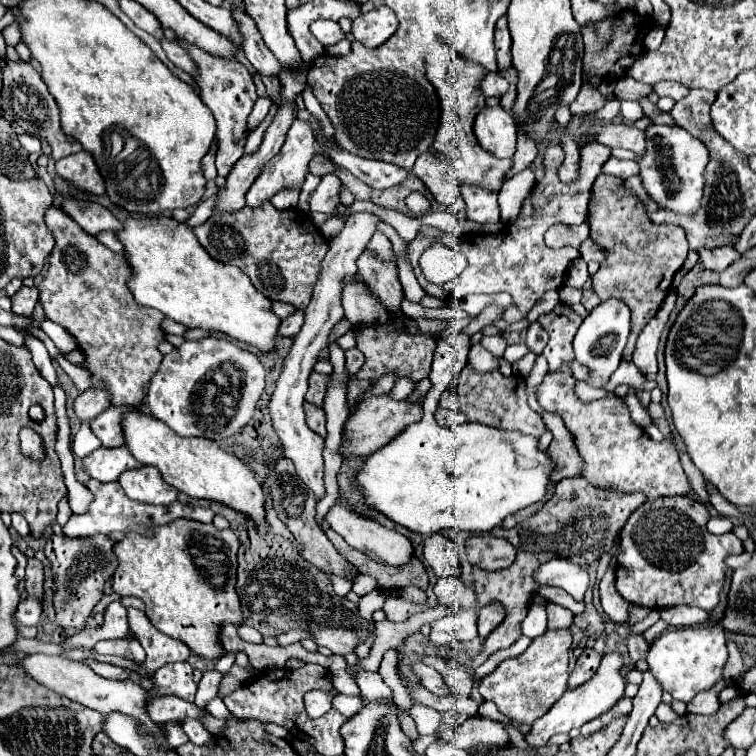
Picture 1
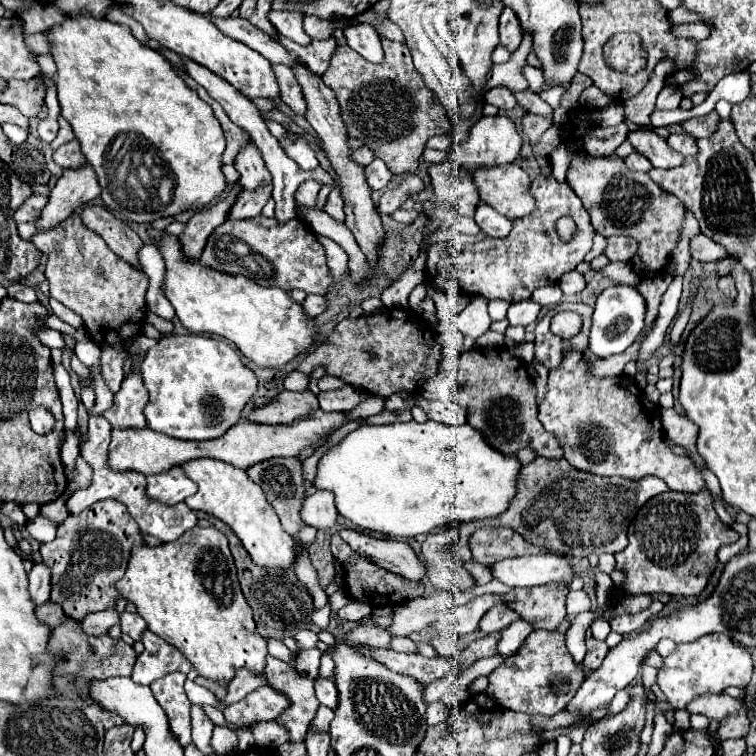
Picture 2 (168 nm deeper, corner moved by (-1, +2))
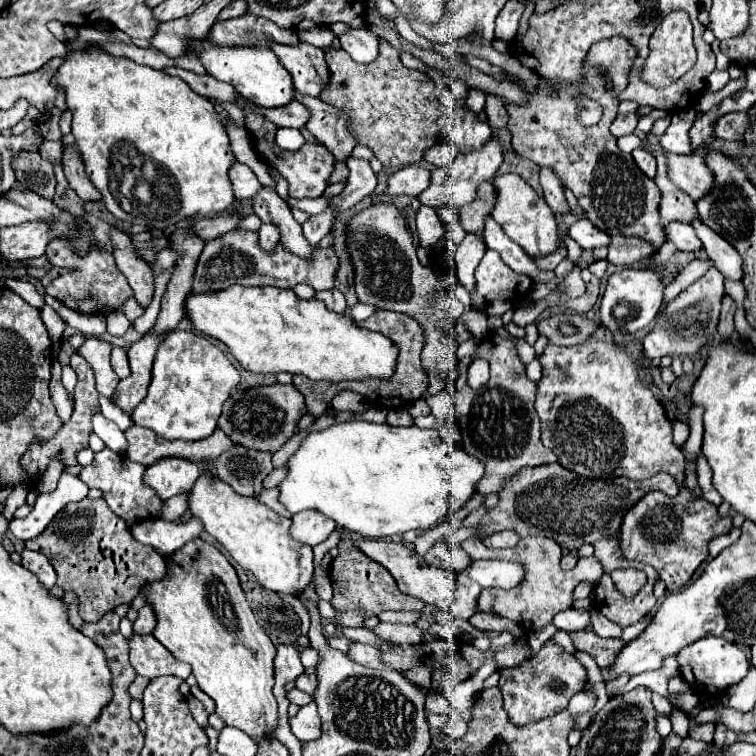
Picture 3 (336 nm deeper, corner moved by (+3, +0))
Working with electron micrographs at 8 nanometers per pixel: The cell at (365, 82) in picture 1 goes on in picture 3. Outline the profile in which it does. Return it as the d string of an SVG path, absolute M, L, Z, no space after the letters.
M381 42L381 54L371 64L359 64L345 50L335 48L325 52L325 60L331 78L319 98L351 118L351 134L359 138L359 144L369 146L385 168L421 162L423 150L437 144L441 132L439 118L445 114L445 106L437 100L435 84L429 76L405 68L399 52L389 42Z

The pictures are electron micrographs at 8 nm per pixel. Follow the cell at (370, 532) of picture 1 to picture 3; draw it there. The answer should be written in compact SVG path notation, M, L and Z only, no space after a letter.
M357 540L355 548L359 548L371 560L379 562L381 566L385 566L391 572L391 576L395 578L395 582L397 582L397 586L399 586L399 590L403 594L421 598L427 604L433 604L439 610L449 612L451 590L453 590L453 584L455 584L455 574L453 572L437 568L437 566L431 566L427 562L421 562L417 552L409 550L405 544L397 544L397 542L389 542L389 540Z

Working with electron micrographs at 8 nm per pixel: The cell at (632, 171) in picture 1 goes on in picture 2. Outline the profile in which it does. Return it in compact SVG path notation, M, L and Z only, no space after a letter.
M639 152L629 154L629 156L625 158L625 164L627 164L627 168L631 168L631 170L641 170L641 172L649 172L649 170L653 168L653 164L651 164L643 154L639 154Z

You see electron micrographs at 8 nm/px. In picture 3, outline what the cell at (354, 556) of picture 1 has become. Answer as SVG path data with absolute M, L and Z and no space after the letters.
M341 540L339 542L339 556L331 562L329 578L333 584L333 598L331 606L339 612L339 624L341 626L363 626L363 620L369 616L377 616L383 610L421 610L425 604L423 600L415 596L403 594L391 574L361 554L355 546L353 540Z

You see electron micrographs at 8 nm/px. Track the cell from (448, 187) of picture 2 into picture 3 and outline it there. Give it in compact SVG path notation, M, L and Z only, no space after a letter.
M491 182L479 184L475 200L457 210L459 218L461 218L461 226L465 228L465 232L477 232L481 236L483 218L493 210L495 198L497 196L495 196L495 188L493 188Z

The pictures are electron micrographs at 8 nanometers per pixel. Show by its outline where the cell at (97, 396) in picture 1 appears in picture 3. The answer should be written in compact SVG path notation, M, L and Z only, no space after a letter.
M113 346L113 350L111 350L111 366L113 366L113 372L119 378L127 378L131 374L129 362L127 362L127 352L121 346Z

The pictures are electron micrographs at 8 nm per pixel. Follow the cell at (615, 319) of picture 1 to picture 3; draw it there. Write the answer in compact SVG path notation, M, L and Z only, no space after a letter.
M625 268L621 272L615 272L607 280L605 294L599 306L601 326L609 334L617 332L635 334L653 322L655 314L661 308L661 300L663 300L663 284L659 272L651 268Z

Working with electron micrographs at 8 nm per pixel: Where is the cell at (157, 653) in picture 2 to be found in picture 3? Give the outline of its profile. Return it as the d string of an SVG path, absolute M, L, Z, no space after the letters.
M135 634L133 640L129 642L129 648L131 648L131 654L129 654L131 666L137 670L139 676L159 678L159 676L171 674L185 680L191 674L189 664L175 660L171 652L151 634L147 636Z

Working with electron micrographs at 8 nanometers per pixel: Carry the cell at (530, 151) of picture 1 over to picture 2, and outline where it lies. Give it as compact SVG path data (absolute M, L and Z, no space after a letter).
M524 33L517 52L513 52L511 60L505 64L493 64L487 74L487 84L505 84L511 92L527 90L529 84L521 74L521 66L525 64L525 58L531 52L532 34Z

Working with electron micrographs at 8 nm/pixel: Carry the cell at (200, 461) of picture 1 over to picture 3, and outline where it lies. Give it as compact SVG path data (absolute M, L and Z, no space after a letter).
M203 472L193 490L187 496L187 506L191 514L203 522L203 528L223 544L223 548L233 556L233 560L249 570L257 582L273 592L295 594L305 590L313 576L313 548L303 546L303 542L295 542L291 538L291 520L277 516L271 508L257 502L255 498L247 498L235 494L227 482L211 472Z

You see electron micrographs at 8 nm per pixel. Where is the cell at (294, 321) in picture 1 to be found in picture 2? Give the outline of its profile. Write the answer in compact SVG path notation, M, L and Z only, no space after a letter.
M309 294L303 302L303 308L309 316L319 316L327 310L327 298L325 296L319 296L319 294Z

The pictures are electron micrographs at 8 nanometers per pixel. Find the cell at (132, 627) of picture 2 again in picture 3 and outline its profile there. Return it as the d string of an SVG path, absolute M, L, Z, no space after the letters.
M143 606L139 610L139 618L133 622L133 632L135 634L151 634L155 628L155 614L151 606Z

